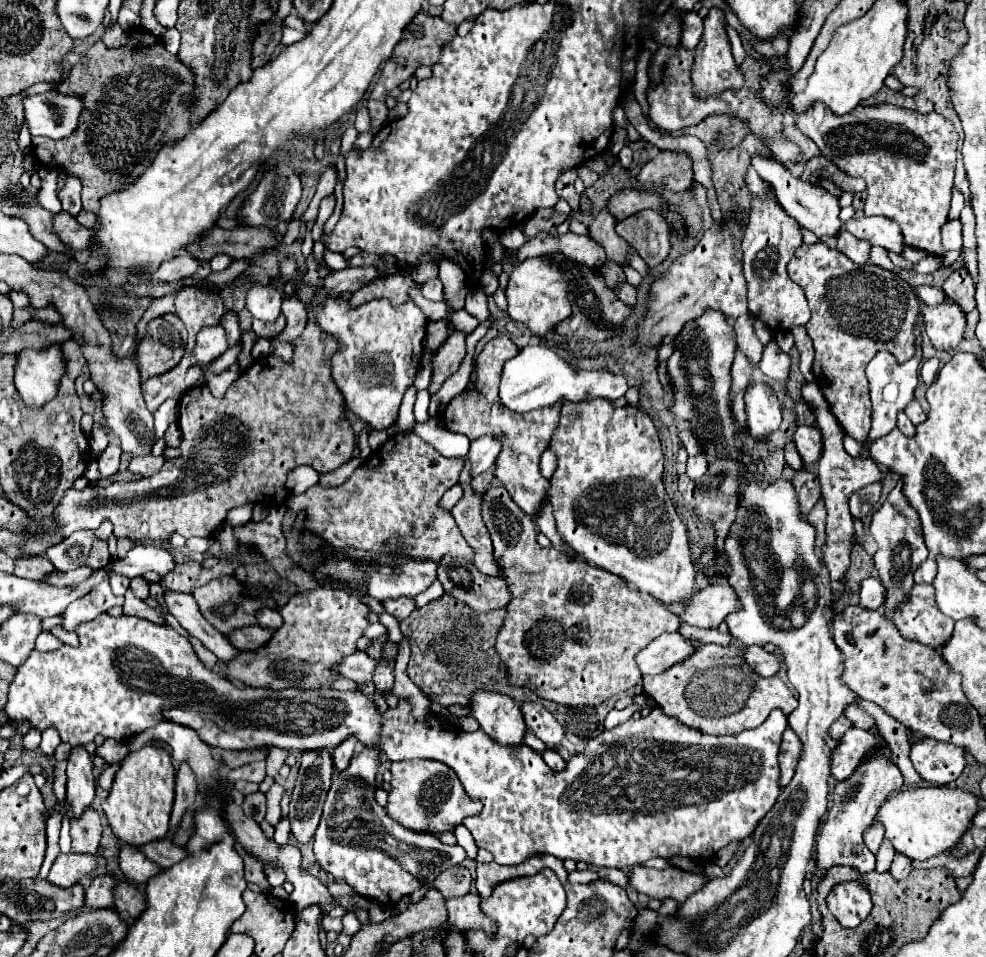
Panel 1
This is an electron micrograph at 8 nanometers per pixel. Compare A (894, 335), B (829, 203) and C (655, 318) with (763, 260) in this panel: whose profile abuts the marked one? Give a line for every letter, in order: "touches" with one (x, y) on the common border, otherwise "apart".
A: touches (799, 284)
B: touches (789, 214)
C: touches (744, 277)

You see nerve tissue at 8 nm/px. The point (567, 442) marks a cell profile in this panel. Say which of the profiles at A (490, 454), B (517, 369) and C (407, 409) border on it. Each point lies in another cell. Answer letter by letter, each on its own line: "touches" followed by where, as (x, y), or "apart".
A: apart
B: touches (586, 401)
C: apart

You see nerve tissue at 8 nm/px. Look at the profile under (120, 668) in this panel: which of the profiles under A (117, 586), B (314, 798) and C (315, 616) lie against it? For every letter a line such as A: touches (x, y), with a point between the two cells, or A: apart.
A: apart
B: touches (315, 749)
C: touches (286, 688)

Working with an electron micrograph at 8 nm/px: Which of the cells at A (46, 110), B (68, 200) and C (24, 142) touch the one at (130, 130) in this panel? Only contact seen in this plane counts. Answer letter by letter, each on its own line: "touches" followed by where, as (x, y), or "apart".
A: touches (78, 118)
B: touches (80, 190)
C: touches (31, 145)

